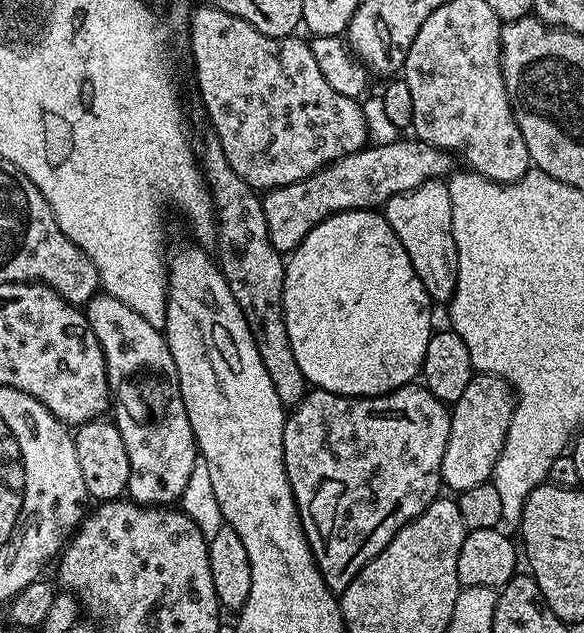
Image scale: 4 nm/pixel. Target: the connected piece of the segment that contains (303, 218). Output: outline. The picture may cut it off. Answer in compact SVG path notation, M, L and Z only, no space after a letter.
M399 139L391 144L369 146L318 169L304 180L267 190L263 196L265 219L272 247L280 254L293 253L312 227L332 213L352 209L378 209L396 194L407 193L429 180L449 176L453 156L435 145L417 139Z

